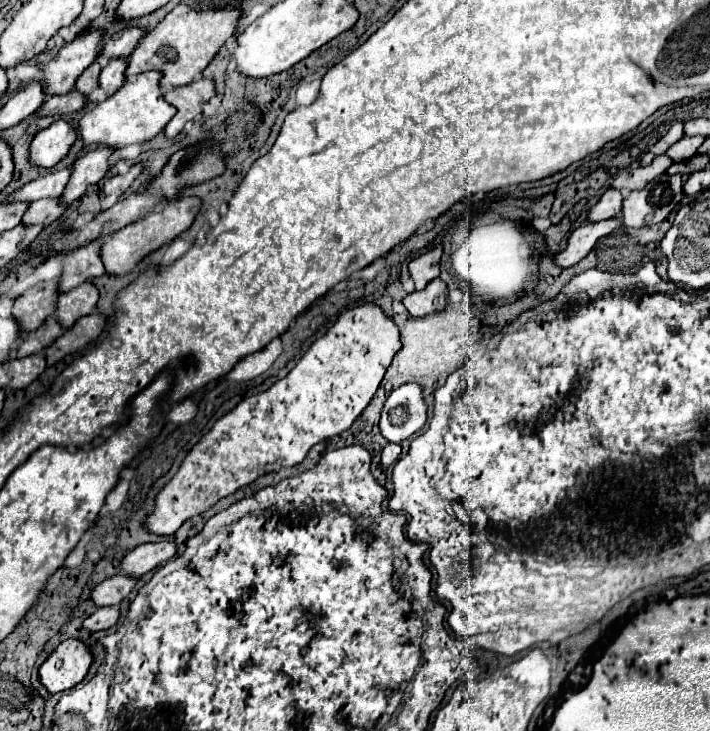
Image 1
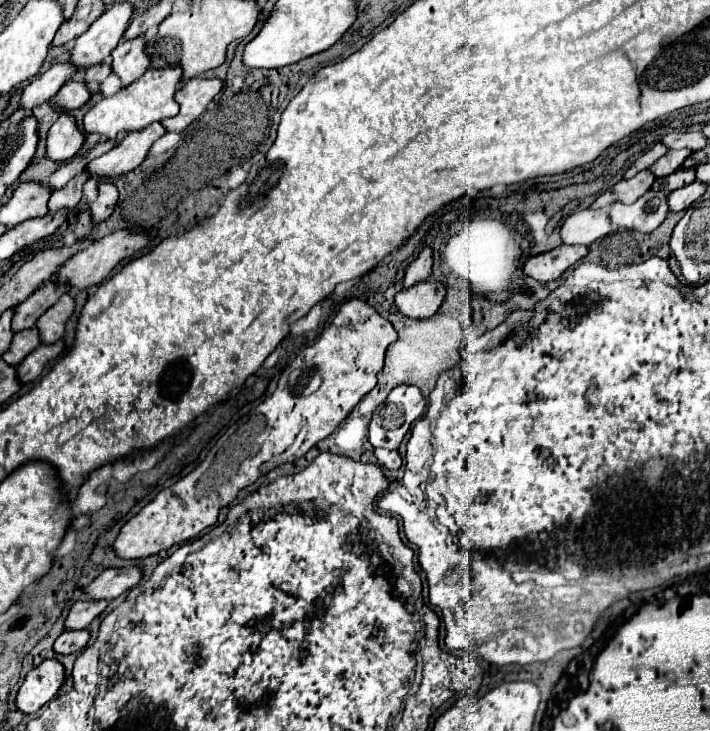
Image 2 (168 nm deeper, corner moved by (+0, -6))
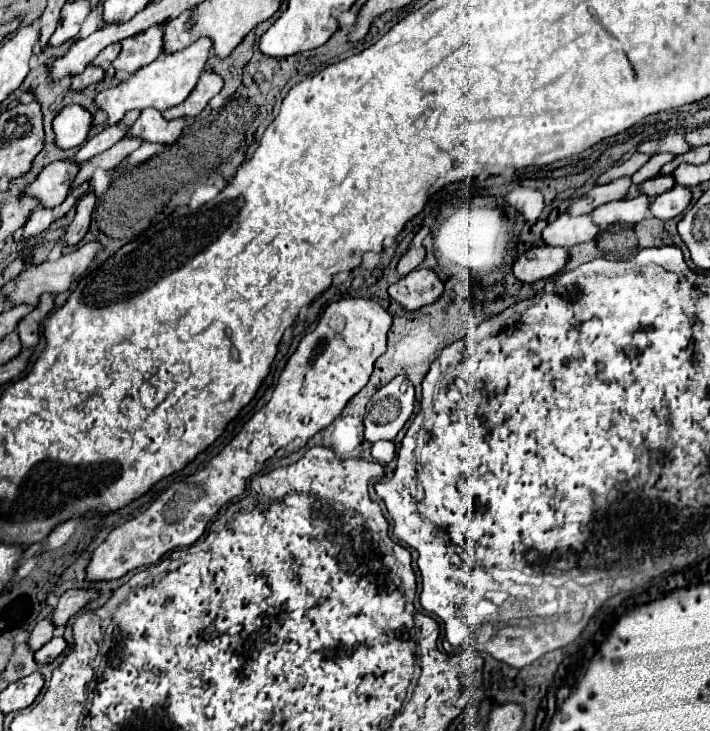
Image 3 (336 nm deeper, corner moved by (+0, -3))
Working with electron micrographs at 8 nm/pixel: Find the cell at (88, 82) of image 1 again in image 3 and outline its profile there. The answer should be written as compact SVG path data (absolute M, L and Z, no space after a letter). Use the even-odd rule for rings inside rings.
M112 43L110 47L106 47L106 49L102 49L98 55L96 55L96 59L92 61L94 65L100 65L100 67L108 67L116 57L118 57L118 53L120 53L120 43Z

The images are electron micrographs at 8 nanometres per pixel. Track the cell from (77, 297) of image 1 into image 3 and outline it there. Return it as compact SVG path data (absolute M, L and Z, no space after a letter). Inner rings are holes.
M42 295L42 299L38 301L38 305L34 307L32 313L28 313L20 323L18 323L18 337L20 337L20 343L24 349L32 349L36 347L38 339L40 339L40 327L42 327L42 321L46 319L46 315L54 309L54 301L52 301L52 295Z

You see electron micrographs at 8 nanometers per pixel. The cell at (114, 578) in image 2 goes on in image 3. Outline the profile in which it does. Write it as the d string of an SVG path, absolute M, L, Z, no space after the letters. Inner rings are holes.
M70 589L66 591L58 603L54 605L52 613L50 613L50 619L52 619L52 625L54 627L62 627L66 625L90 599L98 597L96 591L80 591L80 589Z

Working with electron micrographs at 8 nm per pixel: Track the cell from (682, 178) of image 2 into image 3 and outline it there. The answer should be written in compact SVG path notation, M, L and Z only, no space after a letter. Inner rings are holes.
M658 175L658 177L650 179L650 181L640 183L640 185L638 185L638 191L640 191L642 195L656 197L656 195L660 195L660 193L664 193L664 191L670 191L672 187L674 187L672 175Z

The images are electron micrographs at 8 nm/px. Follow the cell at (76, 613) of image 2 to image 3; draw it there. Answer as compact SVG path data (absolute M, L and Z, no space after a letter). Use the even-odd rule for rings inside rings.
M42 619L42 621L38 621L36 627L32 629L30 637L28 637L28 647L30 647L32 651L40 649L46 641L50 641L50 639L54 637L54 633L56 633L56 629L54 629L54 625L52 625L50 619Z

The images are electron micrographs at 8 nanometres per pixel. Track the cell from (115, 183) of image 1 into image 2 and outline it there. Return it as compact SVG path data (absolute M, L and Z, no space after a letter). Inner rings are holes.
M102 182L98 186L98 200L90 204L94 222L100 222L100 220L110 218L110 214L116 208L116 204L118 204L118 188L116 188L116 184Z

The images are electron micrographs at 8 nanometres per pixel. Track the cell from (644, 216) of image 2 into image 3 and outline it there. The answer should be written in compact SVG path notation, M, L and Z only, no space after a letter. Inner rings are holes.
M638 195L634 199L620 199L620 201L610 201L590 213L590 219L600 227L606 229L612 223L628 223L634 225L642 221L648 215L648 205L650 197Z

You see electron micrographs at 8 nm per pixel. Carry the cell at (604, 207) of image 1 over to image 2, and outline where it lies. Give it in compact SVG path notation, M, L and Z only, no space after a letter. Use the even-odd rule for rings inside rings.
M588 208L578 214L572 214L562 224L562 240L564 244L586 244L590 246L598 238L604 238L612 232L608 208Z

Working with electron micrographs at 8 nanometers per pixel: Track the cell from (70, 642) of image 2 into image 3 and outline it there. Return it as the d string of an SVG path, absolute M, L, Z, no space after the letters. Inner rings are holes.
M52 637L38 651L34 651L34 661L36 663L52 663L62 651L66 651L66 647L68 647L68 643L62 637Z

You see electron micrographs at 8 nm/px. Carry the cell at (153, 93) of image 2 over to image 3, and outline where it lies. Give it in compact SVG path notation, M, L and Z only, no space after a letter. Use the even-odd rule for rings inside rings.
M206 37L198 39L194 45L182 49L178 53L168 53L168 55L162 53L156 61L152 61L146 67L142 67L138 73L134 73L124 83L120 83L120 85L116 85L112 89L100 91L96 95L96 107L104 109L108 113L108 123L114 125L132 109L154 107L158 111L164 111L168 107L180 105L190 95L194 85L198 83L198 77L200 77L200 73L202 73L202 69L206 65L206 61L210 59L210 53L212 53L212 43Z

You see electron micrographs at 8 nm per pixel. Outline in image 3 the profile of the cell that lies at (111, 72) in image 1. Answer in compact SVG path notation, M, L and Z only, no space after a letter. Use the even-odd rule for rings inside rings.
M150 27L138 35L132 35L122 41L122 51L114 59L112 67L120 73L136 73L140 67L158 59L164 51L162 27Z

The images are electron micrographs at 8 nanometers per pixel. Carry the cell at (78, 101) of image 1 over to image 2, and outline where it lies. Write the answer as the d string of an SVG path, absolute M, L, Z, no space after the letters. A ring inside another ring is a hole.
M70 80L50 100L50 106L60 108L60 112L70 112L70 110L82 108L88 100L90 100L90 92L88 92L86 84L80 80Z

